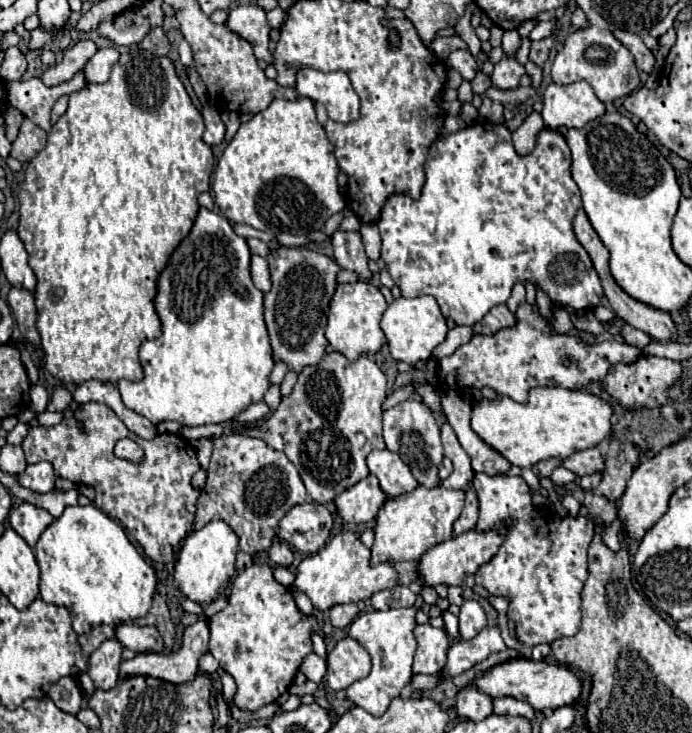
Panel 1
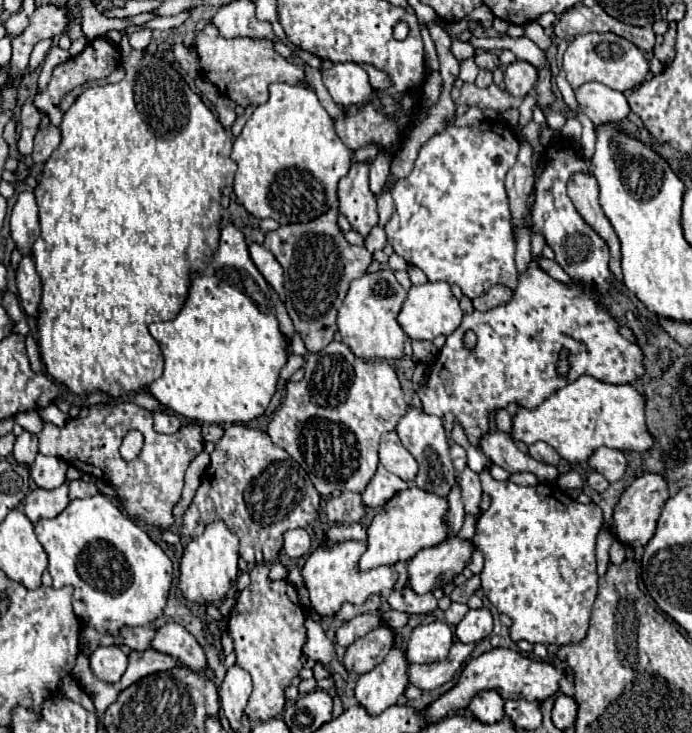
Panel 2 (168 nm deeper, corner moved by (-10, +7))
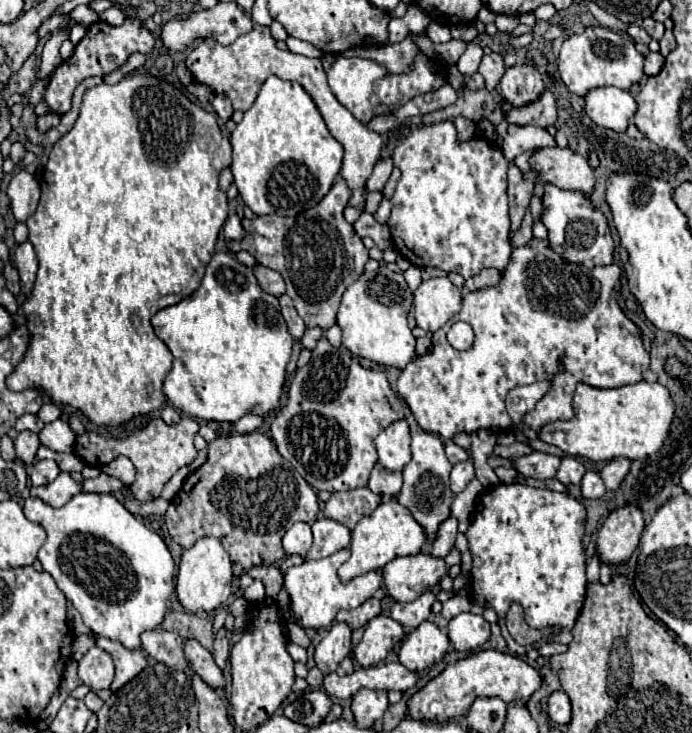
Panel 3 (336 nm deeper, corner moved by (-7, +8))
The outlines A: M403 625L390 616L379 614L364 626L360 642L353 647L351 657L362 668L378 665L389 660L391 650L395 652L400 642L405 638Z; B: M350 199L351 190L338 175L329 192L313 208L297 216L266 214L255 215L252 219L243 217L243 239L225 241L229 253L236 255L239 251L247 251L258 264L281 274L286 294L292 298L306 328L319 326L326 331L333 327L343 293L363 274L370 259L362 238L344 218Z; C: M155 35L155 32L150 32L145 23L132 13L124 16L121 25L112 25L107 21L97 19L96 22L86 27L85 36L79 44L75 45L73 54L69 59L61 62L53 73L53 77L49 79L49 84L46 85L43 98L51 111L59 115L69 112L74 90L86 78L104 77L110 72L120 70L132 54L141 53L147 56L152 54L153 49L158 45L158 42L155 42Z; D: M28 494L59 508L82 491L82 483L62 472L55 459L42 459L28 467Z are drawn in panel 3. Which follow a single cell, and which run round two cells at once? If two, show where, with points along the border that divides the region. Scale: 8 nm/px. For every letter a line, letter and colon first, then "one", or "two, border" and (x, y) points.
A: one
B: one
C: one
D: two, border (61, 472), (49, 483), (29, 487)

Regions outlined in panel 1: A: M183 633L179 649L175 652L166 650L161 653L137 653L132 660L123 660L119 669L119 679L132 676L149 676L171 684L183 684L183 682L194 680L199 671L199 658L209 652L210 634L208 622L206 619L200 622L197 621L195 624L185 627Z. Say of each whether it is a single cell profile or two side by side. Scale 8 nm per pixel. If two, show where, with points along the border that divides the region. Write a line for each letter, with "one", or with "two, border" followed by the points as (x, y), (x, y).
A: one

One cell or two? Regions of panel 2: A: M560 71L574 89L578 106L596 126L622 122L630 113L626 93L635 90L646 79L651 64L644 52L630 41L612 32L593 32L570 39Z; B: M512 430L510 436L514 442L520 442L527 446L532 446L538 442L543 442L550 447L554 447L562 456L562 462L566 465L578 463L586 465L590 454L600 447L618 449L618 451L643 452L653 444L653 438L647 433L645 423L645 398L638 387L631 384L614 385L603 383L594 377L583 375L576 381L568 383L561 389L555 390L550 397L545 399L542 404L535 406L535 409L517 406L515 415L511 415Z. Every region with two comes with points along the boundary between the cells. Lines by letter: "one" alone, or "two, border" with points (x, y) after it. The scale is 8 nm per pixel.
A: two, border (574, 89), (588, 80), (597, 80), (625, 93)
B: one

